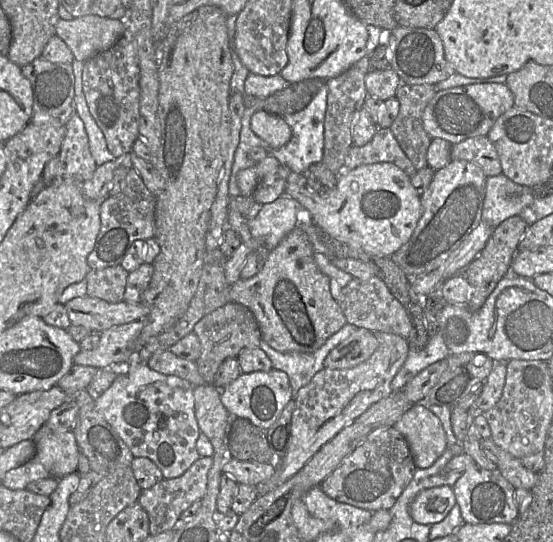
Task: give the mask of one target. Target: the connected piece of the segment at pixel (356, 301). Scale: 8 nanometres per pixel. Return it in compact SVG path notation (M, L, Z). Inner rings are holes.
M379 276L368 280L353 278L341 291L339 299L346 321L357 328L372 332L385 332L402 336L408 340L411 333L411 321L403 305L392 295L385 282Z

